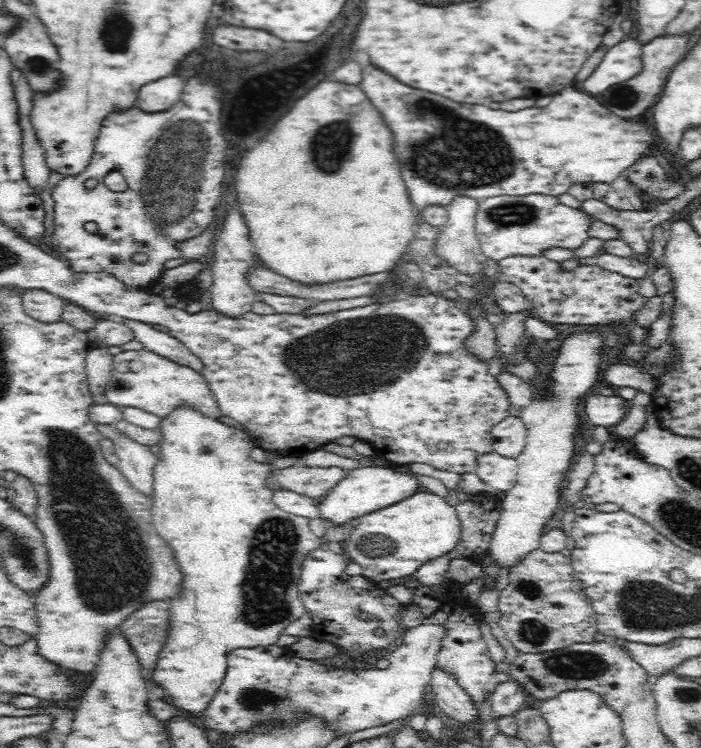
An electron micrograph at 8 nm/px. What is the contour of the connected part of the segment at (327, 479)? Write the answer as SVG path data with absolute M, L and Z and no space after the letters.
M326 464L316 467L287 467L274 470L268 478L268 486L280 485L316 499L342 480L348 471L349 469L340 465Z

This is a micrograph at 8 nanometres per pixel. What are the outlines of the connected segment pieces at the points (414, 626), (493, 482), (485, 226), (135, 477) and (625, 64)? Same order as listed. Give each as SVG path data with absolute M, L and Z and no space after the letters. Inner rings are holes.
M418 617L404 621L403 631L395 641L394 650L386 657L387 666L375 669L324 668L314 660L298 658L287 649L274 644L267 647L232 648L226 652L226 668L220 687L211 699L201 723L210 729L235 731L244 729L258 719L292 719L300 712L312 711L332 721L337 731L355 731L364 727L383 725L393 720L408 720L408 716L420 706L432 672L437 668L437 655L448 637L448 624L435 624L432 618Z
M494 452L479 456L475 473L485 482L487 490L500 493L515 481L517 462Z
M493 196L477 201L473 229L482 254L499 263L514 256L542 256L550 248L578 250L588 239L590 219L580 209L568 208L553 196Z
M94 423L93 427L102 435L102 438L111 442L113 452L119 459L116 468L124 478L136 490L148 494L151 491L151 466L155 461L153 449L130 440L118 429L113 430L106 424Z
M626 37L607 48L598 66L582 80L582 88L586 92L592 92L593 96L611 90L621 80L632 76L639 69L640 47L635 40Z

